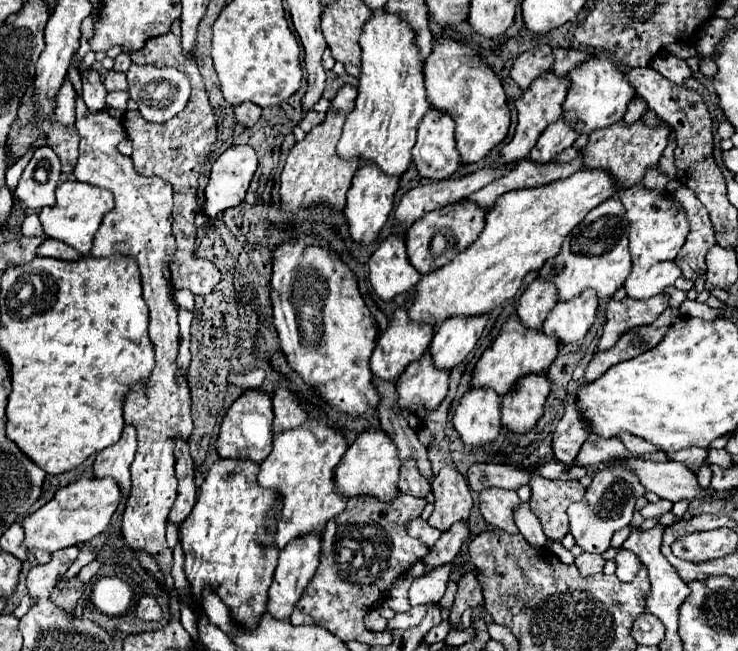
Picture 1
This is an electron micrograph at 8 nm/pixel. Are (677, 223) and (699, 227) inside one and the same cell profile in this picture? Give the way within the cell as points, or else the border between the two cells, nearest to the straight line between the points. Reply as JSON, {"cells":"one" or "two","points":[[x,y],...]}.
{"cells":"two","points":[[671,194],[676,203],[686,210],[690,224],[690,232],[686,237],[685,243],[681,246],[678,256],[674,259],[676,263]]}

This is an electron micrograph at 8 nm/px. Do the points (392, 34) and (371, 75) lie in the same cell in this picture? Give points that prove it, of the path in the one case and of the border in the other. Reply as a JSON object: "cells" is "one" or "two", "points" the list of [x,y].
{"cells":"one","points":[[384,58]]}

